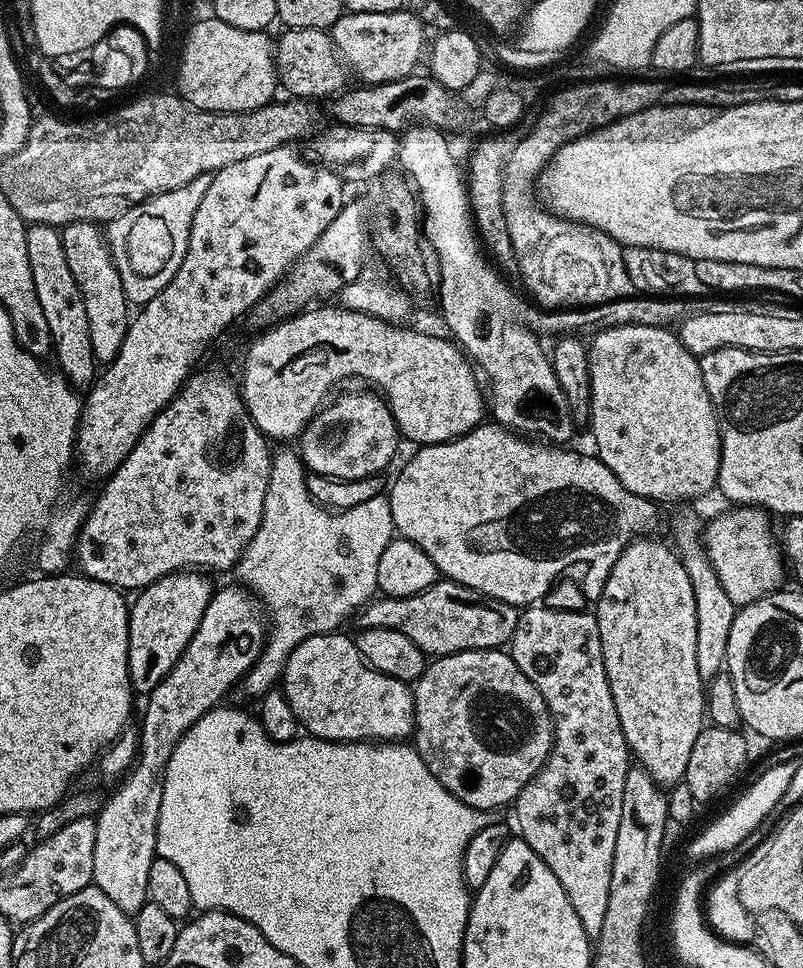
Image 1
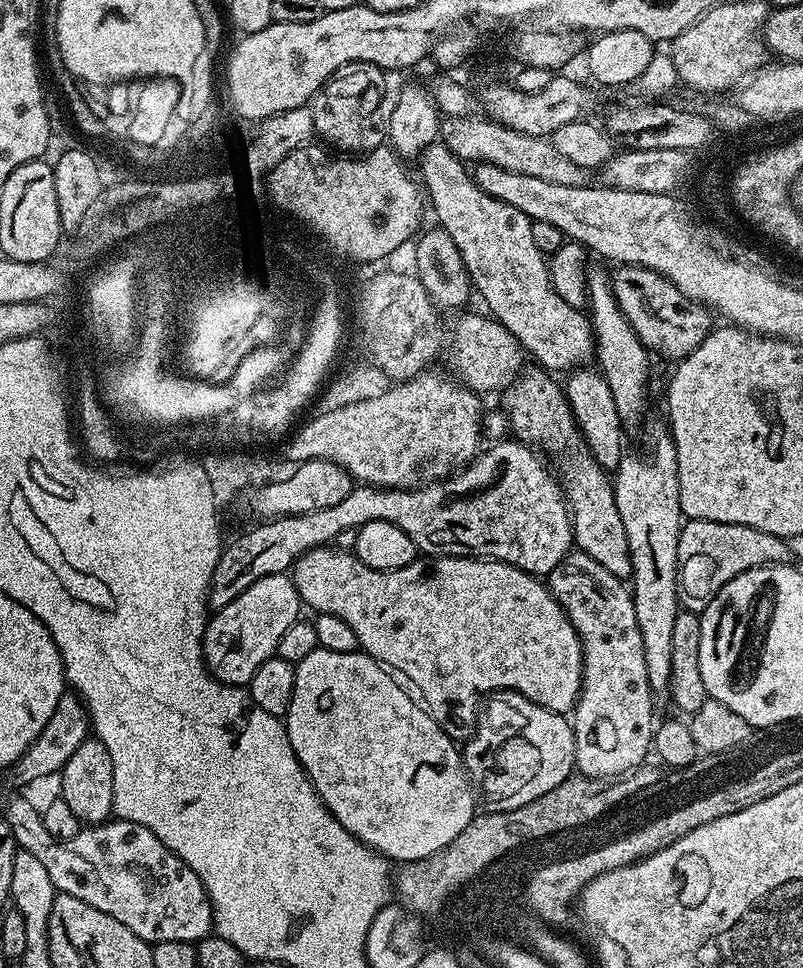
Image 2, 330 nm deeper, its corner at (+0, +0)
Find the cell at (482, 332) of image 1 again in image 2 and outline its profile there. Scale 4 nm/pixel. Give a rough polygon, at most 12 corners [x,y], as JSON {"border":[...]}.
{"border":[[536,366],[502,396],[511,435],[550,461],[575,547],[632,574],[613,481],[563,387]]}

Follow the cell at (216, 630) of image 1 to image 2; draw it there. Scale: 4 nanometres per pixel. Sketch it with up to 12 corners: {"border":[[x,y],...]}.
{"border":[[291,575],[263,576],[204,630],[215,680],[246,686],[301,615]]}

